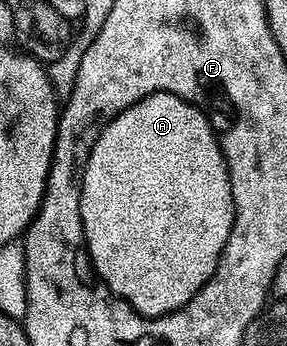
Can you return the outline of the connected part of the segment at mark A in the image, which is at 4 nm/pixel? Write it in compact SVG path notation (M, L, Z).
M160 90L157 94L152 94L131 104L131 108L119 112L119 116L112 118L103 128L99 140L95 140L95 144L91 148L85 171L81 173L81 233L97 277L104 282L105 287L116 298L122 298L142 318L162 318L164 314L170 314L183 308L201 291L203 284L207 284L207 280L211 280L211 276L219 264L232 227L233 197L231 196L229 169L221 151L219 135L209 123L209 117L202 112L199 106L170 94L168 90Z

